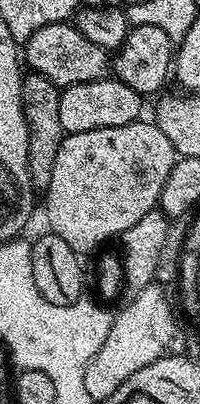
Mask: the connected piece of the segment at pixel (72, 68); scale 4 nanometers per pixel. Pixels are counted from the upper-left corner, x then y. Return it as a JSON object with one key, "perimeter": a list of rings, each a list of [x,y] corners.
{"perimeter":[[[68,21],[47,24],[46,27],[39,28],[30,38],[26,39],[23,42],[23,62],[32,73],[47,76],[47,80],[54,82],[59,88],[94,82],[106,77],[111,70],[110,51],[99,48],[99,44],[91,44],[91,40],[87,40],[87,36],[83,36],[83,32],[79,32],[76,25]]]}

